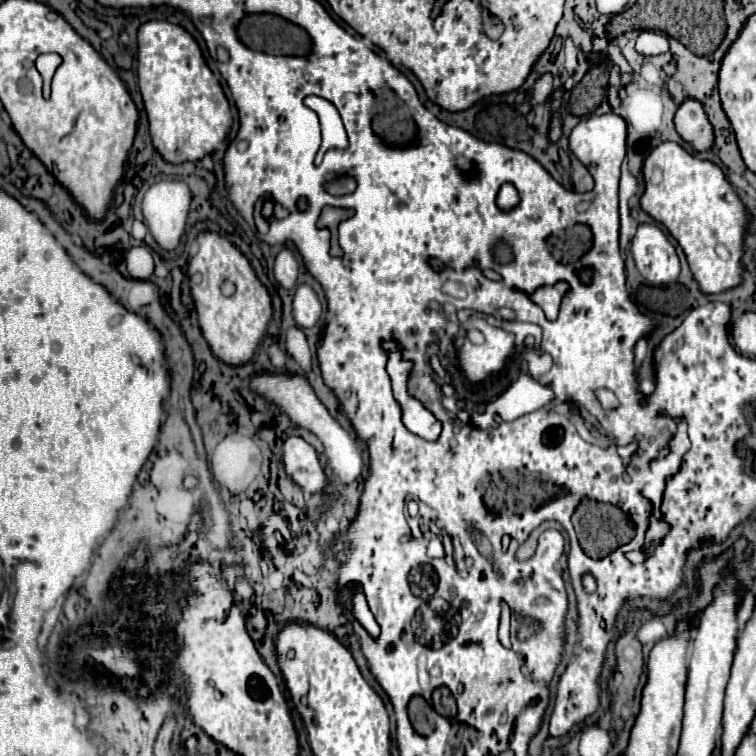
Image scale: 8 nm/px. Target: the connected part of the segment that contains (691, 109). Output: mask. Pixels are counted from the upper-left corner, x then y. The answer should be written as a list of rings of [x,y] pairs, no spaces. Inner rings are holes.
[[[684,100],[674,116],[674,126],[680,138],[694,146],[696,152],[706,152],[714,148],[714,128],[698,100]]]

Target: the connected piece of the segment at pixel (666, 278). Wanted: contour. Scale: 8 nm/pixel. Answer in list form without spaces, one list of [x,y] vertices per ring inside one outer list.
[[[640,224],[632,240],[632,256],[640,274],[650,285],[662,286],[677,281],[681,267],[674,246],[654,224]]]

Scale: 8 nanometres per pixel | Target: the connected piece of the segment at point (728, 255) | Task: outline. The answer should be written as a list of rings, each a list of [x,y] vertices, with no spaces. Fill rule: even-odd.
[[[662,142],[648,154],[648,160],[644,160],[642,176],[642,210],[664,224],[672,238],[682,246],[702,292],[718,294],[738,286],[742,278],[740,256],[748,218],[722,170],[708,160],[698,160],[688,154],[676,142]]]

